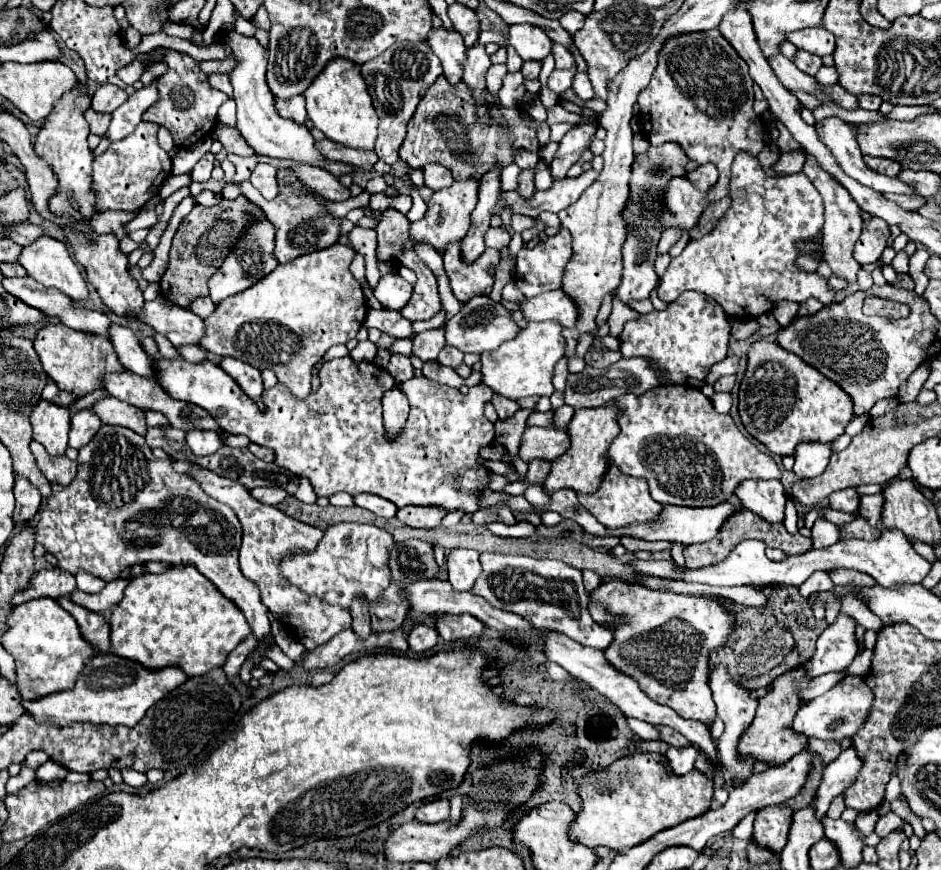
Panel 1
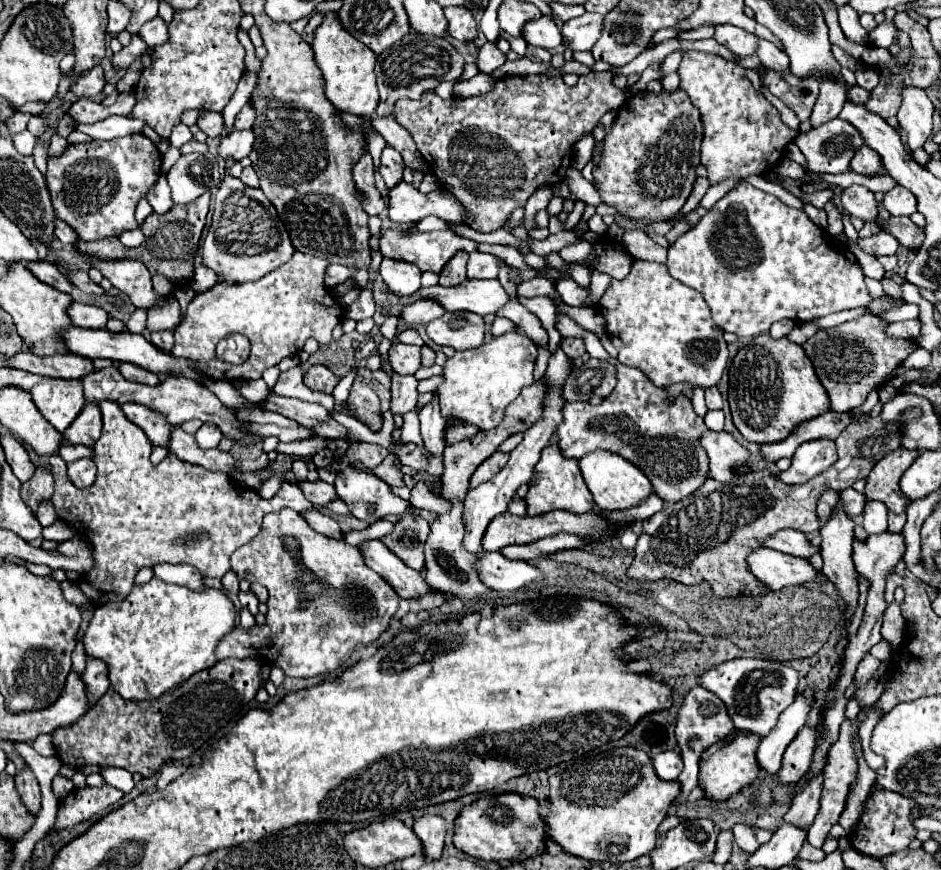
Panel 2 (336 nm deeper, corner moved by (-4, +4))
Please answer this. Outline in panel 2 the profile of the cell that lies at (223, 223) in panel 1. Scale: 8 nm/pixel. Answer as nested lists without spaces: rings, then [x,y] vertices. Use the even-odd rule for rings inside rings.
[[[210,193],[198,197],[194,203],[186,203],[182,207],[174,205],[168,213],[164,215],[158,215],[158,213],[152,213],[146,217],[144,225],[140,227],[142,233],[144,233],[144,243],[136,249],[126,249],[122,247],[122,243],[118,241],[118,237],[106,237],[106,239],[100,239],[100,241],[90,241],[90,243],[84,243],[80,241],[78,243],[78,251],[84,253],[84,255],[92,255],[96,259],[102,259],[102,261],[120,261],[120,259],[138,259],[142,261],[148,271],[152,275],[164,275],[168,281],[172,281],[174,285],[184,285],[192,279],[192,261],[194,261],[194,255],[198,251],[198,239],[200,239],[200,233],[204,229],[204,219],[206,219],[206,213],[208,213],[208,201],[210,201]]]

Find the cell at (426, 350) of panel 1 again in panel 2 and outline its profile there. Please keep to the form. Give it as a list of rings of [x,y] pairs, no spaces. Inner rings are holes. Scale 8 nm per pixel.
[[[396,343],[390,347],[390,365],[398,375],[414,375],[420,367],[420,347]]]

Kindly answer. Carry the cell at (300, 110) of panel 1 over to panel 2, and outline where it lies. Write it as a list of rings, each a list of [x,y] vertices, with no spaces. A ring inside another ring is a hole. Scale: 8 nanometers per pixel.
[[[246,103],[242,107],[242,111],[236,115],[232,131],[242,131],[242,129],[250,129],[254,123],[254,107],[250,107],[250,103]]]

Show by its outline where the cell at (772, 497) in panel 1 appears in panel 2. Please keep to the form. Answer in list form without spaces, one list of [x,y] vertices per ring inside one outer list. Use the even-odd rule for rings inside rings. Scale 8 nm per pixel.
[[[706,431],[700,437],[700,443],[708,453],[710,477],[716,481],[728,483],[734,477],[734,467],[742,467],[742,463],[748,463],[750,453],[726,431]]]

